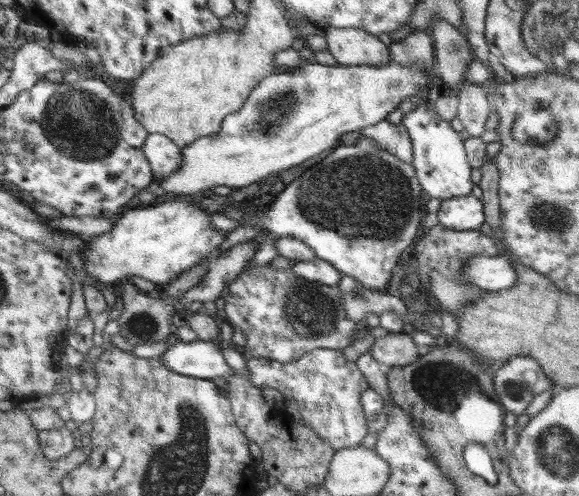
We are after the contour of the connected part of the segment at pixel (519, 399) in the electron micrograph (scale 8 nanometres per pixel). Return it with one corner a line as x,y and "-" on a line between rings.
515,356
507,364
496,366
493,386
497,402
506,413
512,412
516,416
525,413
533,397
553,388
541,366
529,356

